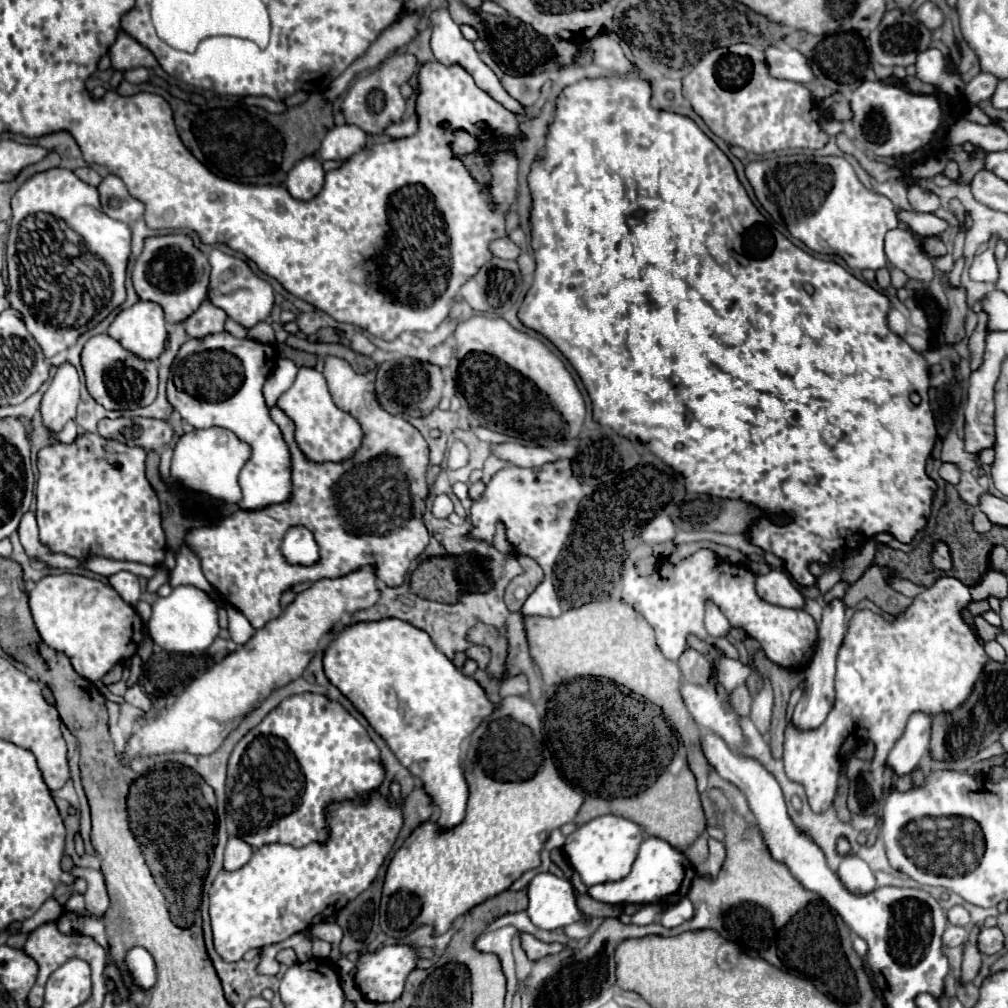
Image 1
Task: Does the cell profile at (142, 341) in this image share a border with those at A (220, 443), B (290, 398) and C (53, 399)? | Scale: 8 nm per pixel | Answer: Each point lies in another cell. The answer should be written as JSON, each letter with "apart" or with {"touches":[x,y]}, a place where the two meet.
{"A":"apart","B":"apart","C":"apart"}

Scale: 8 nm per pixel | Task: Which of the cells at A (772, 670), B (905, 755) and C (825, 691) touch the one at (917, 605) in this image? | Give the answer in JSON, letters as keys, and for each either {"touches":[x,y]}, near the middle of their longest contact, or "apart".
{"A":{"touches":[782,739]},"B":{"touches":[903,729]},"C":{"touches":[833,686]}}

